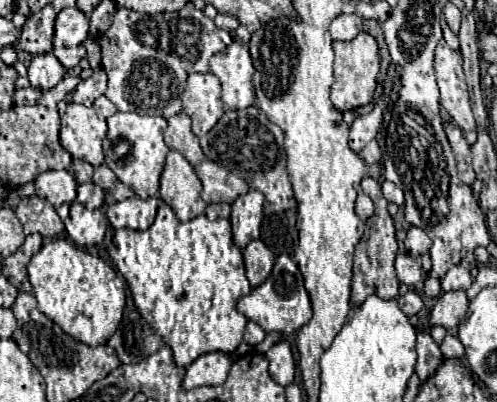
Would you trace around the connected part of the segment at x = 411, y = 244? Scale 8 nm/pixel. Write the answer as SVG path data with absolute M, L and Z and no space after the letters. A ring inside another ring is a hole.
M410 227L408 229L408 235L404 239L404 247L406 247L406 251L412 257L420 257L420 255L428 253L430 251L430 245L432 245L430 237L420 227Z

